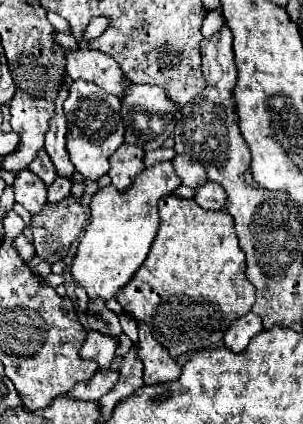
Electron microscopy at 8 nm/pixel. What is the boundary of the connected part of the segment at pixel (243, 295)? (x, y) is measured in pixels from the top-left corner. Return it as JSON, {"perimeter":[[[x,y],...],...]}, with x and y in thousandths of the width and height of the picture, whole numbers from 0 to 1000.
{"perimeter":[[[578,460],[525,469],[525,517],[525,545],[479,625],[439,649],[432,667],[380,696],[380,705],[406,719],[419,743],[479,757],[498,771],[505,795],[558,823],[564,842],[729,814],[762,762],[815,743],[842,715],[842,677],[809,653],[809,597],[789,583],[769,517],[749,498],[683,498],[644,483],[637,469],[597,469]]]}

